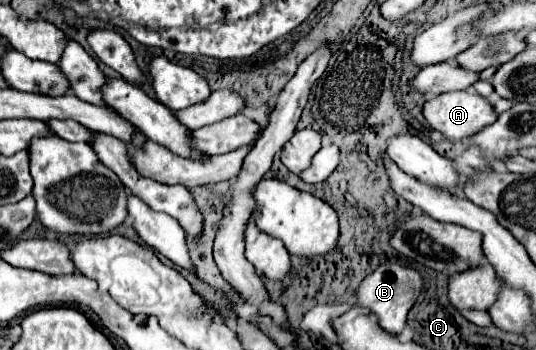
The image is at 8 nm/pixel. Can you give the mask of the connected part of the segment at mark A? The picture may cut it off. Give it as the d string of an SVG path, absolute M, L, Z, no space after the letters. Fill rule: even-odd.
M471 90L447 92L447 94L439 94L431 100L427 100L423 104L423 116L433 130L441 132L449 140L467 140L497 120L495 112L491 112L491 104L483 96L479 96Z

